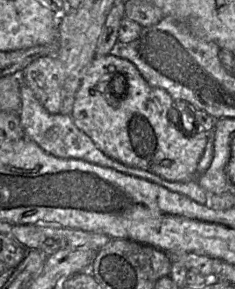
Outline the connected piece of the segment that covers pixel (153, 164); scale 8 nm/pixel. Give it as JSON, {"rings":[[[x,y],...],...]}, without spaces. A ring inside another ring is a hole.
{"rings":[[[110,53],[96,56],[86,68],[70,116],[75,125],[112,159],[129,167],[149,171],[167,181],[188,182],[198,175],[198,163],[207,145],[209,132],[199,130],[184,132],[180,128],[180,123],[185,123],[183,115],[181,121],[179,117],[177,119],[172,117],[173,112],[178,116],[178,112],[174,109],[174,101],[166,90],[151,86],[131,61]],[[118,75],[124,75],[127,85],[126,93],[121,98],[116,98],[111,93],[112,81]]]}

